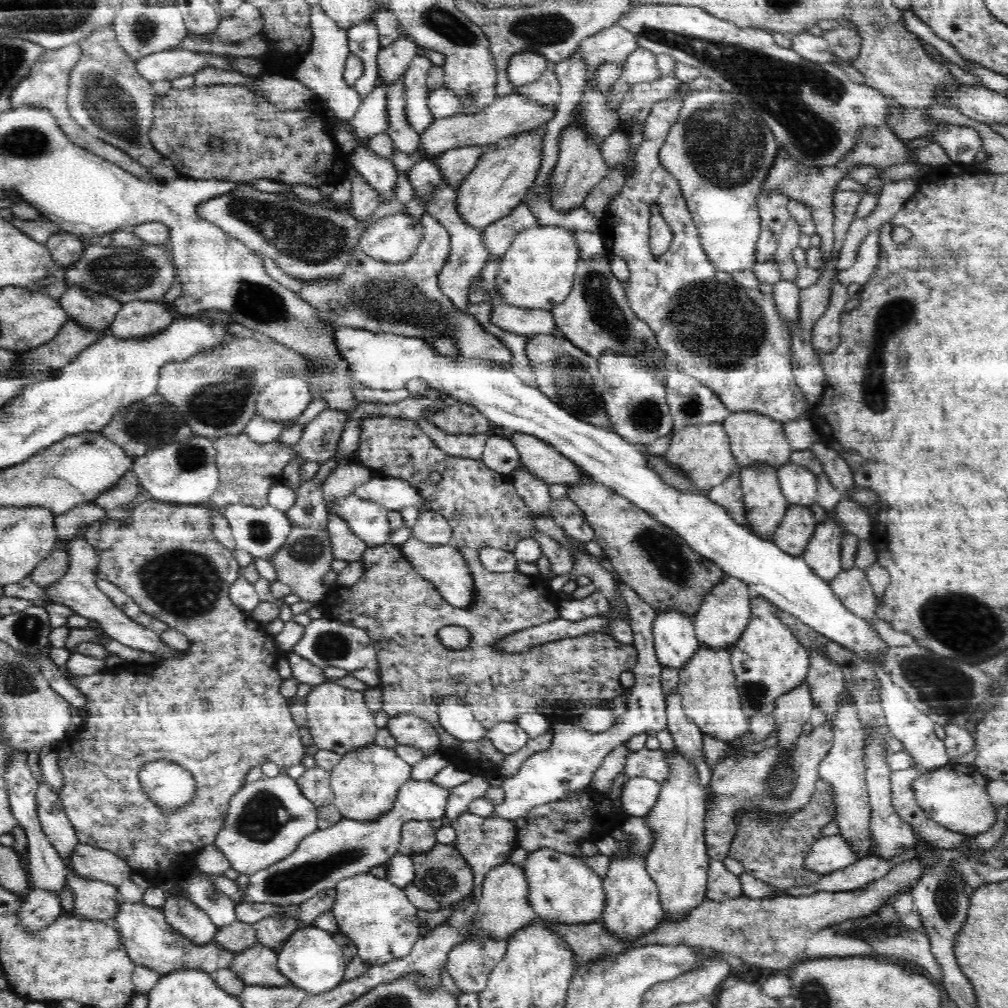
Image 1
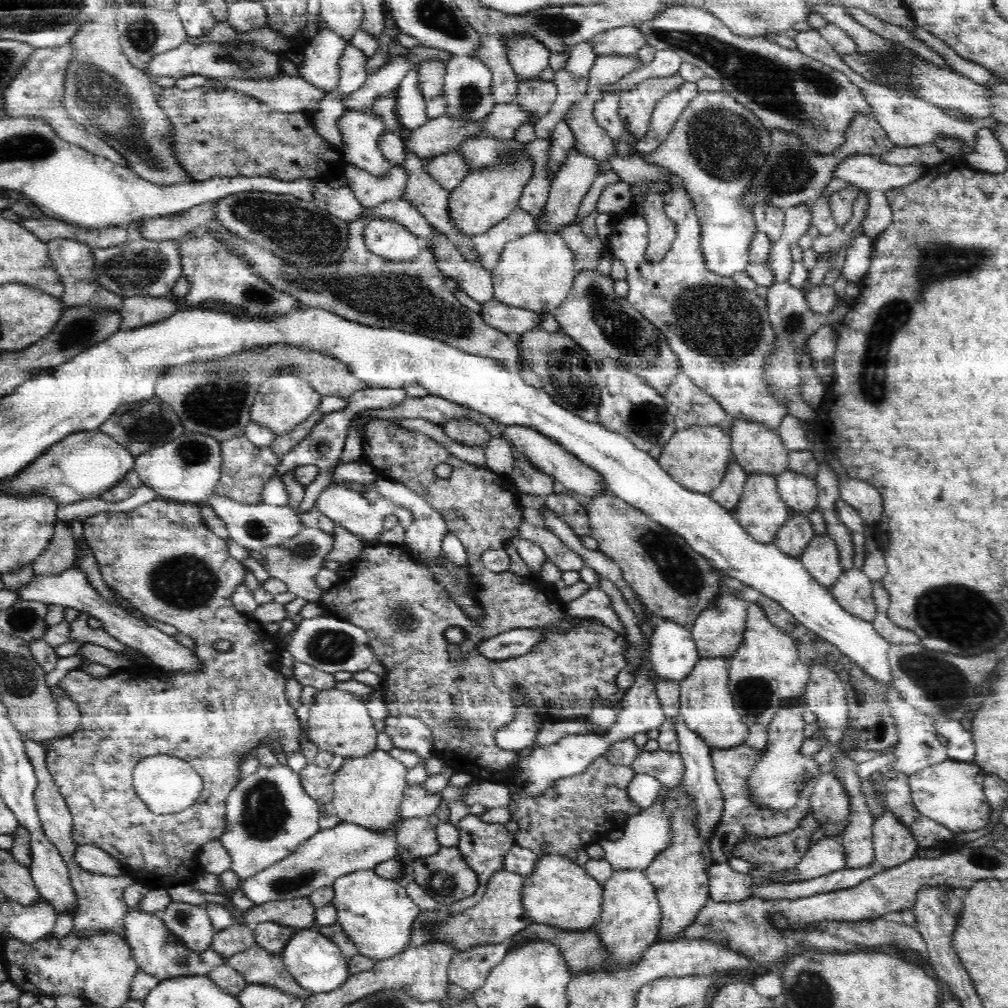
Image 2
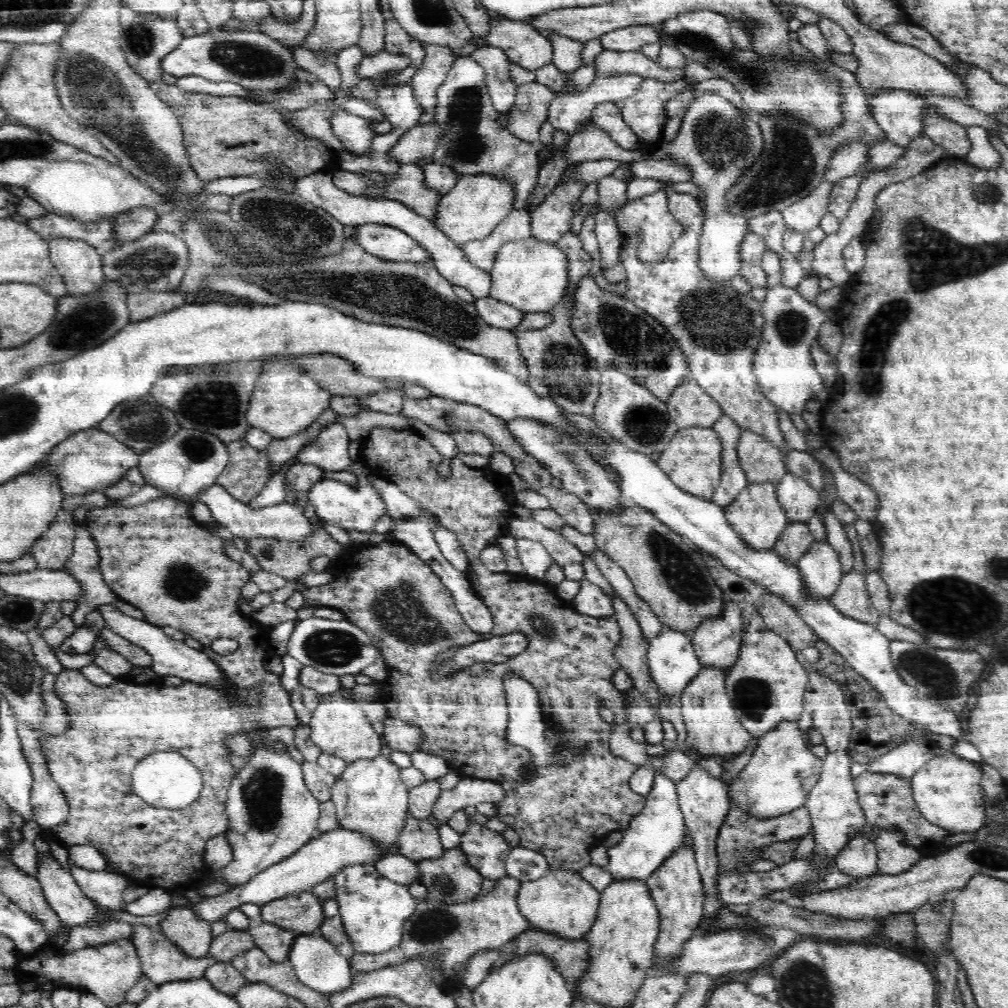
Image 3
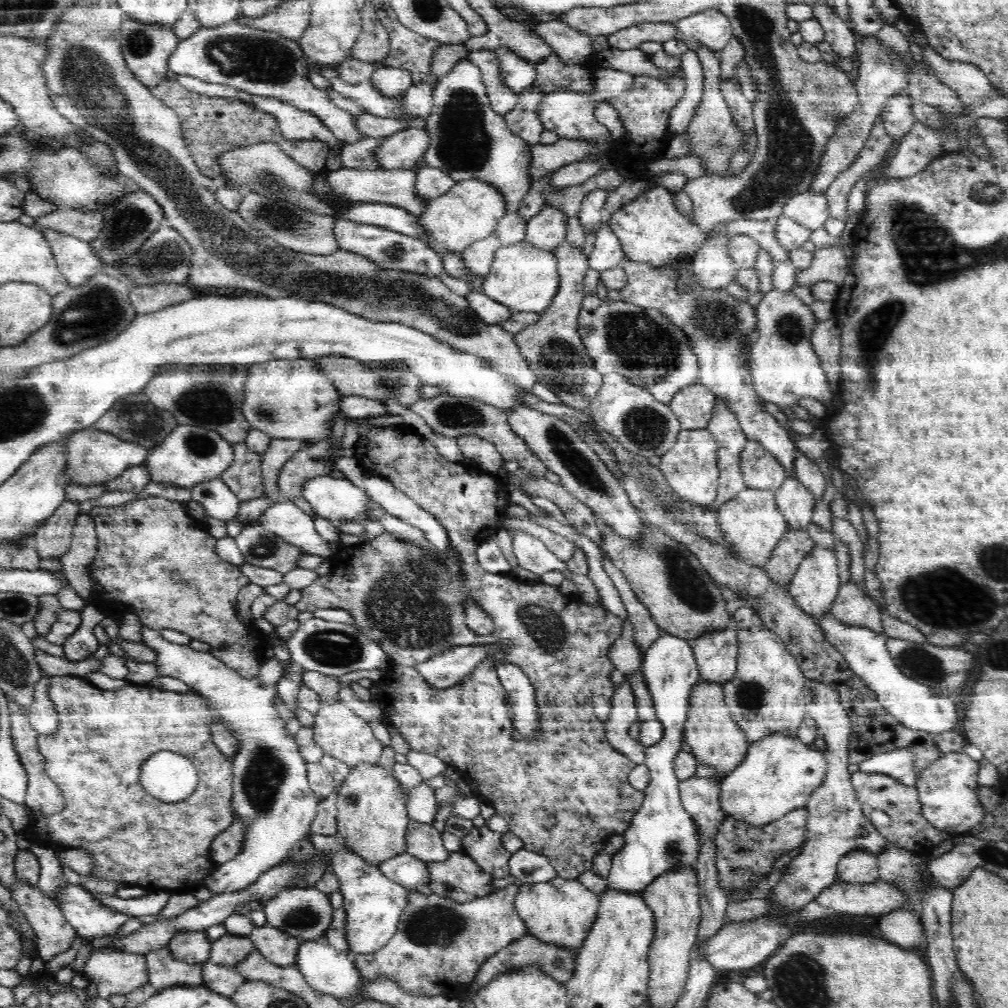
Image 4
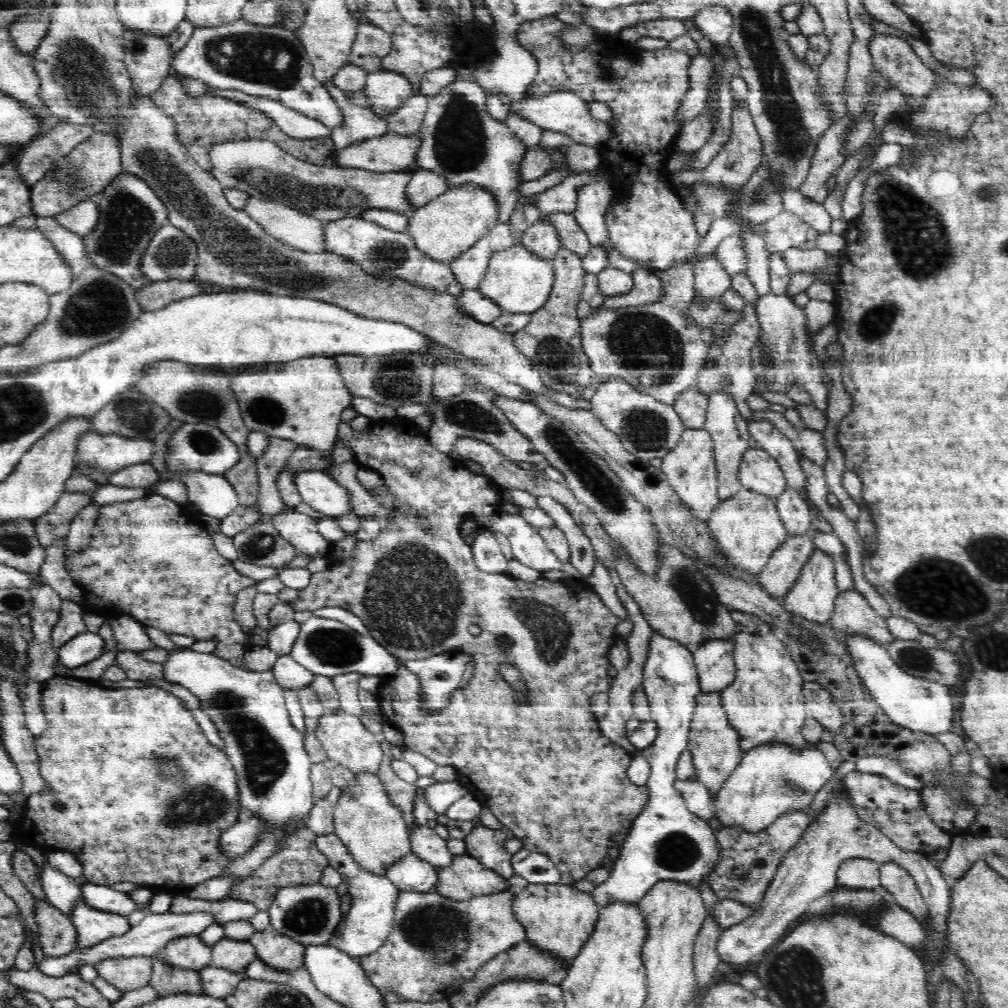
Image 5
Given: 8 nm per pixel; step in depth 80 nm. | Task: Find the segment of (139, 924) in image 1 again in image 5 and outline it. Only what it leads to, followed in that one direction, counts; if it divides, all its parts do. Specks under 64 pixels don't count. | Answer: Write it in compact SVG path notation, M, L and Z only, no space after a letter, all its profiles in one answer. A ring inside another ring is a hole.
M152 957L152 974L149 984L152 985L158 996L168 996L174 993L194 993L202 994L202 981L200 981L199 971L194 969L184 969L178 966L168 965L164 961L158 959L158 957Z

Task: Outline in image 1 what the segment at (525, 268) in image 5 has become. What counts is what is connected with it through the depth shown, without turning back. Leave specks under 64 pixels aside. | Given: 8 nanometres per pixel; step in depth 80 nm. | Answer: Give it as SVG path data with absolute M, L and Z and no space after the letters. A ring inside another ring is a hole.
M539 224L514 237L501 260L496 287L510 305L552 312L570 294L579 259L578 243L571 230Z

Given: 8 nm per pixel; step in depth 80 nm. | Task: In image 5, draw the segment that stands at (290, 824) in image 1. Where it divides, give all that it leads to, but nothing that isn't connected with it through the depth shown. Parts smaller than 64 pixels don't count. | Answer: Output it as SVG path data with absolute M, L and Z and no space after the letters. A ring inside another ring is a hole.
M185 647L182 650L170 650L168 659L163 662L163 667L164 679L182 685L194 694L199 700L200 707L214 722L224 741L227 756L230 756L229 759L232 760L231 764L238 787L238 804L242 809L253 812L265 824L265 829L261 832L257 843L246 854L233 858L219 877L209 878L188 892L190 897L196 899L221 900L231 894L233 887L239 882L238 878L254 876L254 872L270 856L276 854L276 850L290 836L290 833L294 833L299 827L304 826L304 822L300 820L305 820L315 804L310 776L313 762L306 753L303 734L290 723L290 717L288 717L284 704L284 689L276 682L273 670L268 670L268 672L244 671L235 668L227 660L220 659L213 653L201 654ZM290 820L297 820L297 825L289 830L290 833L286 833L284 826L288 826Z

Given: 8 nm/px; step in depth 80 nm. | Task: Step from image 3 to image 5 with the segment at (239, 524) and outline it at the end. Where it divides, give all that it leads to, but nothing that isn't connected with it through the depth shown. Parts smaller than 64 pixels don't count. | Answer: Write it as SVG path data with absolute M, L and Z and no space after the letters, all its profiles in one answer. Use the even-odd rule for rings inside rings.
M180 470L179 480L186 485L189 505L197 513L222 519L230 516L239 505L237 492L223 474ZM286 507L273 518L274 528L292 546L298 554L307 554L310 557L326 557L331 544L322 537L316 527L317 520L305 514L297 507Z

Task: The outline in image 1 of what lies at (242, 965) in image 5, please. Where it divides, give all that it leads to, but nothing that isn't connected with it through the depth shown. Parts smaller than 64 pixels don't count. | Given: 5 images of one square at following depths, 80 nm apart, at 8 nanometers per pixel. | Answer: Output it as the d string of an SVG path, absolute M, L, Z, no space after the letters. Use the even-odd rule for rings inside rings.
M238 919L218 927L213 942L223 949L237 953L258 944L253 925Z

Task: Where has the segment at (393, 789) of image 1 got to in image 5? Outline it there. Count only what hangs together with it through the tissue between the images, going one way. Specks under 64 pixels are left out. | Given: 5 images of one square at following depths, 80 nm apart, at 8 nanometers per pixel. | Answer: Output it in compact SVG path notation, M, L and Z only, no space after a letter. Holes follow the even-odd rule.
M362 771L355 774L355 781L342 789L342 796L334 806L334 833L344 843L350 857L362 869L376 875L385 876L393 862L412 853L408 825L404 812L388 797L378 773Z

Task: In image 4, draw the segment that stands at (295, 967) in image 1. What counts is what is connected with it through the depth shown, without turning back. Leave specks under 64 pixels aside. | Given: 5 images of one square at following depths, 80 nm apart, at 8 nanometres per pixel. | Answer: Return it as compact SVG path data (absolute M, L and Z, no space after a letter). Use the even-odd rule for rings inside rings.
M318 940L318 941L301 941L299 944L299 949L297 950L297 955L295 956L295 966L300 969L300 972L302 973L303 978L306 979L306 982L314 989L323 992L324 994L331 994L332 996L336 997L338 1000L345 1000L347 1005L352 1005L359 1003L360 1001L363 1001L364 999L370 999L370 998L363 998L361 994L359 994L359 990L361 989L361 984L363 983L364 978L361 978L359 975L359 972L357 971L356 965L354 964L354 953L347 952L344 953L342 951L336 950L336 948L330 946L328 942L325 940Z

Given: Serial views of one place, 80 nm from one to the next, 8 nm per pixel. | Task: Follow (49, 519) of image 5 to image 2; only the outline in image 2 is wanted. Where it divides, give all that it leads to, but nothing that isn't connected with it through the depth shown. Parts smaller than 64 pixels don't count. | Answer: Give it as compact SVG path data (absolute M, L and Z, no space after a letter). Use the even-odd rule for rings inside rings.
M57 520L54 524L54 534L46 550L36 558L31 565L37 576L52 576L60 574L74 565L77 554L77 543L73 539L70 525Z

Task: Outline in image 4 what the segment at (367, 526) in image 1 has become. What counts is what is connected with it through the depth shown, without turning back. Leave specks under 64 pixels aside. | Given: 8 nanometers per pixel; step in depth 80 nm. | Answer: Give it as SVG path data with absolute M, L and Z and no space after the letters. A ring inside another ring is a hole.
M329 474L308 478L308 482L304 482L302 496L311 504L315 513L330 520L336 526L344 522L358 522L358 524L366 522L370 512L368 502L374 501L362 487L354 485L346 478L338 479L330 477Z

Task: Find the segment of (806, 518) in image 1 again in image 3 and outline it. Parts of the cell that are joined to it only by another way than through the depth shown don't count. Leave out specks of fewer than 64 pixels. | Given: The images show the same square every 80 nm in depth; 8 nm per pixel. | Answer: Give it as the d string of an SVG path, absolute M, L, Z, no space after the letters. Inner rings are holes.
M789 521L789 525L786 526L781 536L774 543L774 549L784 561L796 565L799 562L799 558L814 541L815 538L811 535L805 522Z

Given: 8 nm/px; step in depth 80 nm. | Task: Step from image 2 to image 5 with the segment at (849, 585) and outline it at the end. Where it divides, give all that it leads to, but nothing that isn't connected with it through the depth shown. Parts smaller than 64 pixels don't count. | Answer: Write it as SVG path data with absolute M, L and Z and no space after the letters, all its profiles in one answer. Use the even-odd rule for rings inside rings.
M855 589L840 591L839 595L835 598L835 608L828 623L830 628L845 634L846 636L866 636L879 644L887 647L897 639L890 633L884 617L880 617L876 611L870 607L870 603L866 600L866 597L862 596Z

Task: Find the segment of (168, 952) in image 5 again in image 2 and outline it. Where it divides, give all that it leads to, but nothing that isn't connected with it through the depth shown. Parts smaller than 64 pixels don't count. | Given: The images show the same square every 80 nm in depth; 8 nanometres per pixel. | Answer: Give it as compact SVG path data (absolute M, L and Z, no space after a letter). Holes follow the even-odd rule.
M172 902L157 914L172 935L195 953L210 947L217 933L204 906Z

